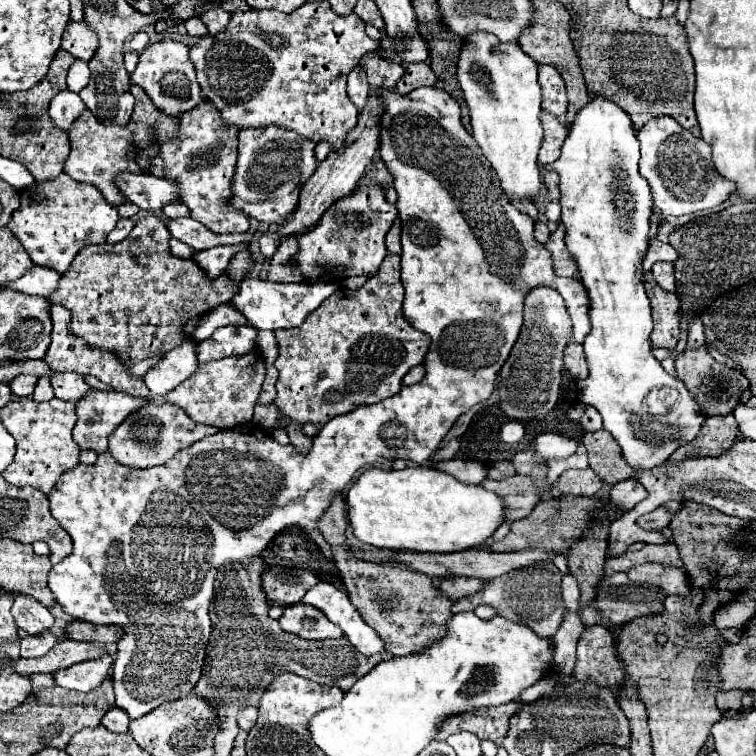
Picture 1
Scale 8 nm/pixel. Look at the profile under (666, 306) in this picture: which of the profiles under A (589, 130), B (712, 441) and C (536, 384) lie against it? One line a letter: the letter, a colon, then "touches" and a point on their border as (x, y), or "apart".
A: touches (650, 310)
B: apart
C: apart

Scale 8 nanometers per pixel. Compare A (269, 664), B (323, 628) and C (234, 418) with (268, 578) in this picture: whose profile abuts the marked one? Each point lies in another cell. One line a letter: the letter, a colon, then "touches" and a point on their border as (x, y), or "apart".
A: touches (262, 588)
B: touches (291, 604)
C: apart

